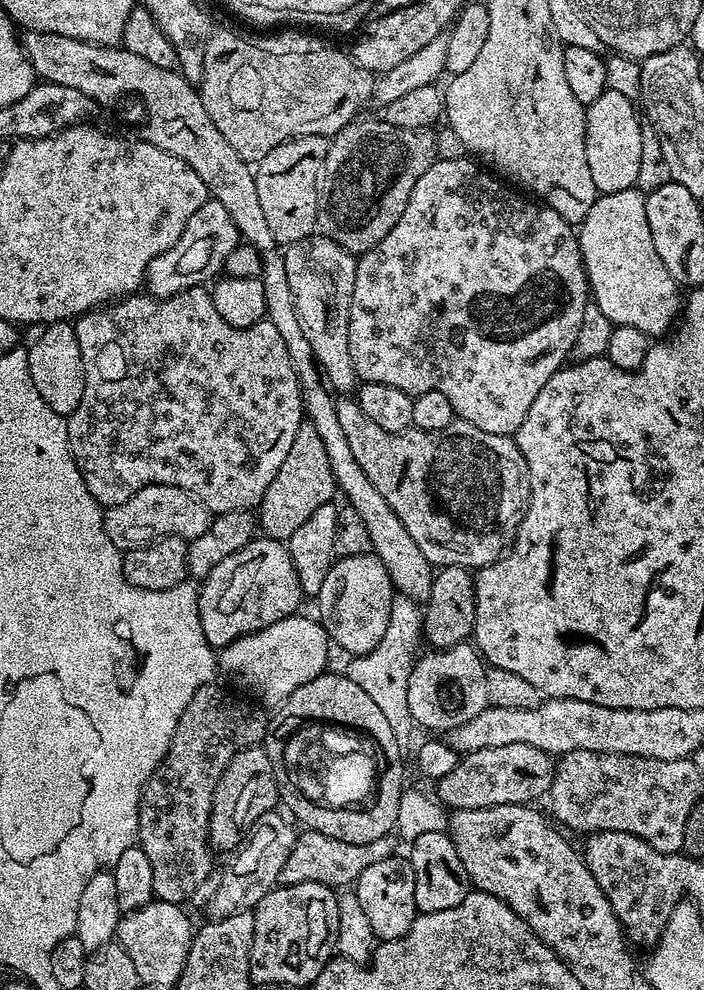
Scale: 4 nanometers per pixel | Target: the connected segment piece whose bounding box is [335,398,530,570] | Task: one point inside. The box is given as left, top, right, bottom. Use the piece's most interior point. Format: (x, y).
(466, 510)

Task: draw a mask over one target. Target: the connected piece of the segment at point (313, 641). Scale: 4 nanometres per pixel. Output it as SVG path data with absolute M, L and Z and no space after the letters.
M297 614L282 618L257 632L247 632L245 636L240 636L225 648L219 649L218 668L223 675L225 672L238 687L245 688L249 692L247 695L253 701L264 706L269 706L268 704L279 706L286 698L290 698L290 694L294 694L294 690L298 690L298 686L310 682L310 678L318 678L326 671L329 667L328 648L330 649L330 641L323 623L319 619L311 620L308 616Z

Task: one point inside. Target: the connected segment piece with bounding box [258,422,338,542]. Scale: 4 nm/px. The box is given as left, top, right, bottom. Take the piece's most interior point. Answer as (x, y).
(304, 482)

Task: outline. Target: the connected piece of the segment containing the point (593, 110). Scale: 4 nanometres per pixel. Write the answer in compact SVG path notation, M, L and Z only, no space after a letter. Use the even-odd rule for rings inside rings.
M608 90L594 103L587 105L586 162L590 162L590 174L594 178L597 193L614 194L618 190L637 187L640 163L644 160L644 136L640 133L641 117L637 105L626 94Z

